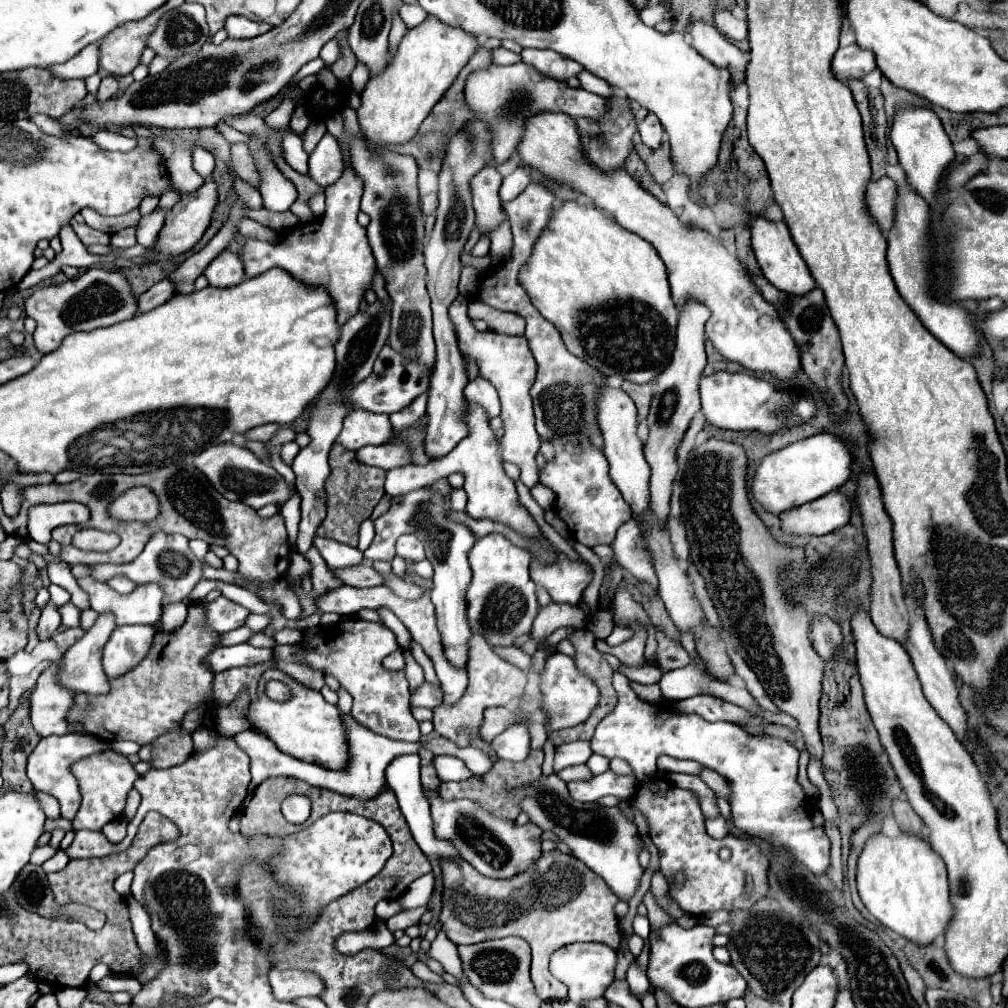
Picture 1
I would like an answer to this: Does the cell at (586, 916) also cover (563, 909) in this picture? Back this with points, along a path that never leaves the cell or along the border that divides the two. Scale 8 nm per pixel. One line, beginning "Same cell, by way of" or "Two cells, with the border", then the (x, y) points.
Same cell, by way of (571, 923)

